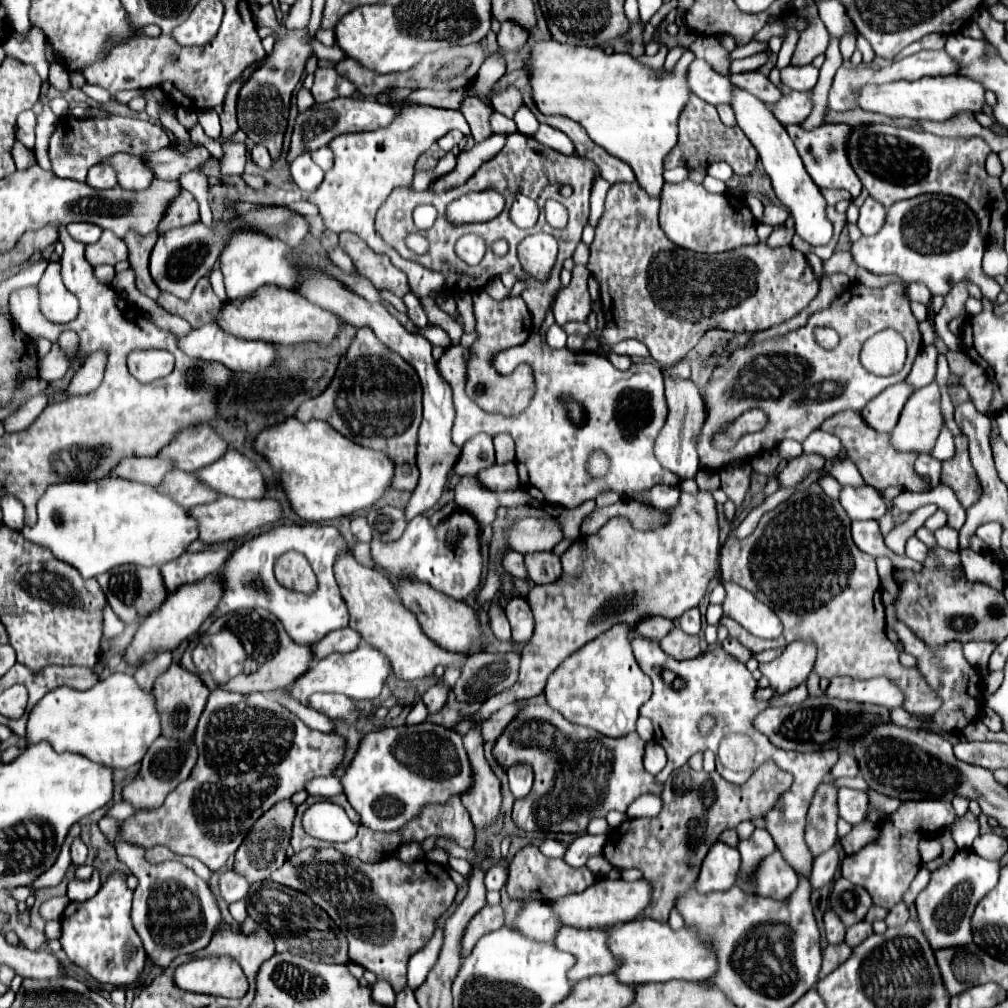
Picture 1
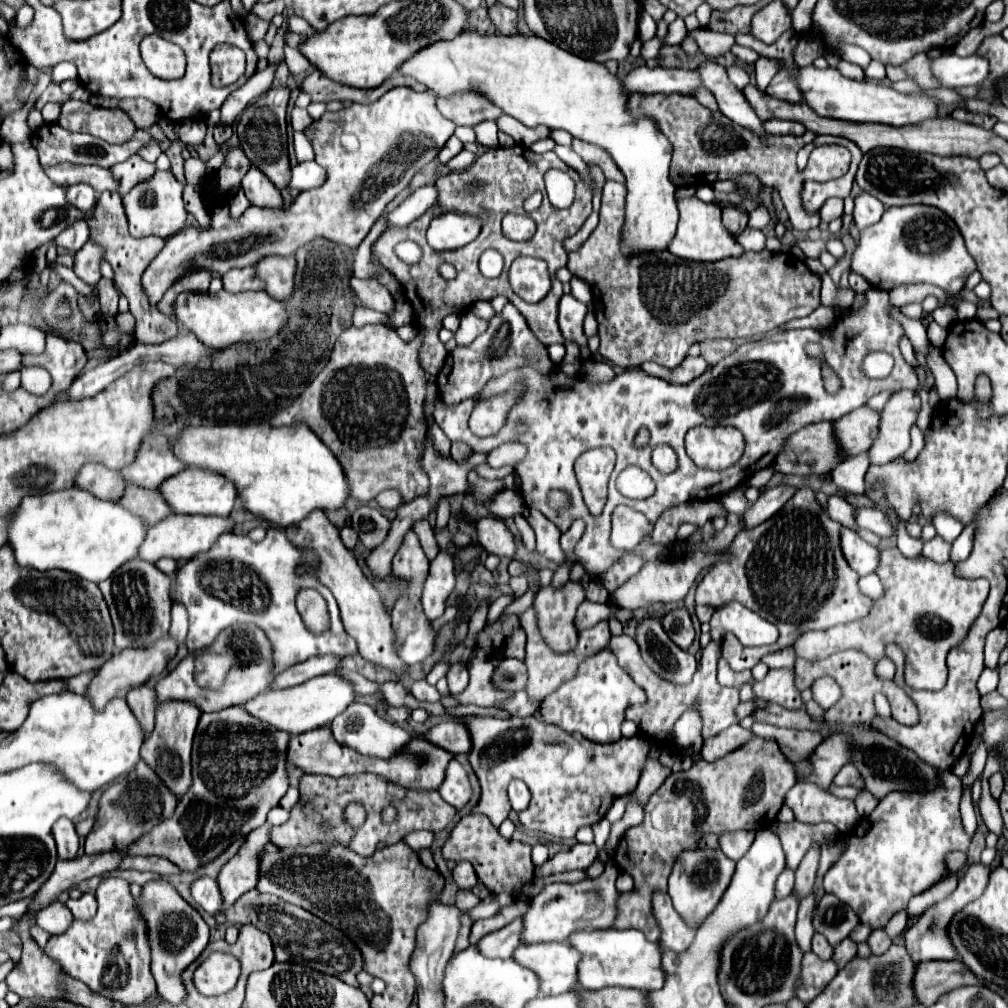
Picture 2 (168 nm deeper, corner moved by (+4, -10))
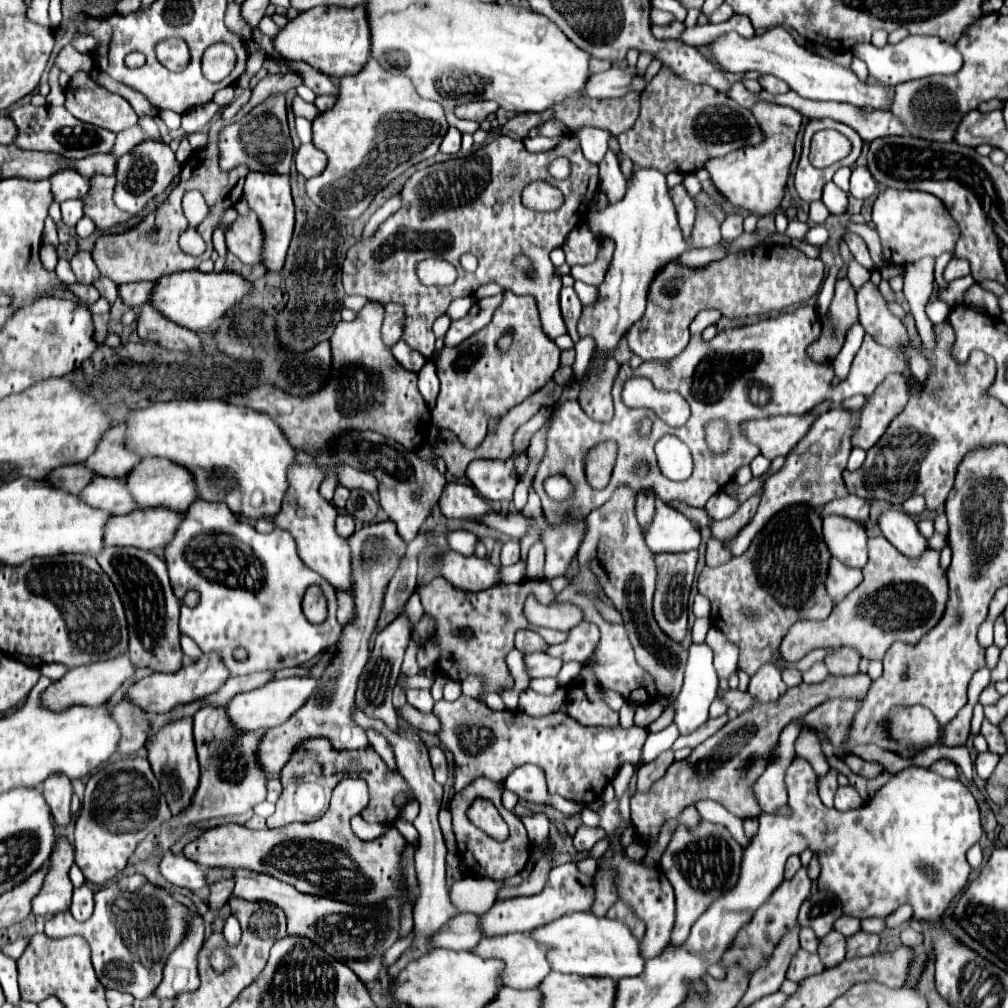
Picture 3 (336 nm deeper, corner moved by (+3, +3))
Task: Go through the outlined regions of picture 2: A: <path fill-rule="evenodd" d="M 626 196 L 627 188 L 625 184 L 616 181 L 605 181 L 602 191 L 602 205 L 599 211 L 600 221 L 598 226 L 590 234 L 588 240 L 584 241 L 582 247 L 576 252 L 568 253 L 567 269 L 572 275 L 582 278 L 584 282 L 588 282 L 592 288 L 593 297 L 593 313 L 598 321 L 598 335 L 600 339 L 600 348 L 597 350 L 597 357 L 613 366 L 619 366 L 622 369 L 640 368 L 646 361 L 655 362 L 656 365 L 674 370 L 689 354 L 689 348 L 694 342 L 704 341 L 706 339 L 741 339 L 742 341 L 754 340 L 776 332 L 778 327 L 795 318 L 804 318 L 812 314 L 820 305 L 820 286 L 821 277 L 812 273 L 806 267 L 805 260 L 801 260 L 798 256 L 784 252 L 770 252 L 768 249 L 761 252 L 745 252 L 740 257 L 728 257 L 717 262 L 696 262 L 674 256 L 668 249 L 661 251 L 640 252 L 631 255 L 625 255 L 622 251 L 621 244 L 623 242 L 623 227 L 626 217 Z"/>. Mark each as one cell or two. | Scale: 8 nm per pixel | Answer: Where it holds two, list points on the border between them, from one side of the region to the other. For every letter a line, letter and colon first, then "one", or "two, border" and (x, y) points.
A: one

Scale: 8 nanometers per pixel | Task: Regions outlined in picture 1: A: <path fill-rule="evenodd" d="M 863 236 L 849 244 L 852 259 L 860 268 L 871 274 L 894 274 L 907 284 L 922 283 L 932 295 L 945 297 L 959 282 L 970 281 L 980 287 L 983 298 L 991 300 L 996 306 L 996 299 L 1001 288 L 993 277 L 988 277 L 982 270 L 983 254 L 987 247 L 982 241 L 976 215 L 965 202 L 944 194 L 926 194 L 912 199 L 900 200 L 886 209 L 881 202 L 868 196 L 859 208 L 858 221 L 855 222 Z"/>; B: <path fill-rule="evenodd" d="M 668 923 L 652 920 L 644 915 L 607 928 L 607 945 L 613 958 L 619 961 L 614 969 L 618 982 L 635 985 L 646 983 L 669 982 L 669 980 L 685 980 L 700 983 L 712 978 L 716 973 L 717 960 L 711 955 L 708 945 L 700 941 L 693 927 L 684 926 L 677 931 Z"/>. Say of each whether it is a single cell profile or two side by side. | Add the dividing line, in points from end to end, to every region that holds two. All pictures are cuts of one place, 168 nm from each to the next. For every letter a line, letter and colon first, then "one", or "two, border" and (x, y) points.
A: two, border (887, 209), (884, 221), (880, 227), (873, 234), (863, 236)
B: one

